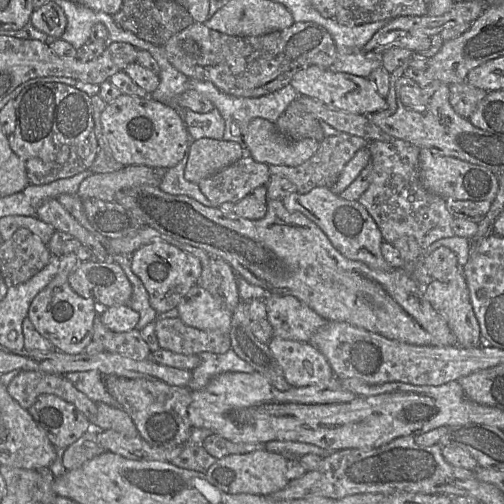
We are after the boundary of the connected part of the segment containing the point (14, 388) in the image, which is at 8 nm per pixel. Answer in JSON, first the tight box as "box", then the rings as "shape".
{"box":[7,370,97,423],"shape":[[[21,370],[7,385],[9,395],[25,409],[31,407],[36,398],[41,394],[54,394],[67,402],[76,406],[76,408],[92,423],[97,414],[97,404],[90,400],[84,393],[80,392],[67,378],[62,374],[45,373],[33,370]]]}

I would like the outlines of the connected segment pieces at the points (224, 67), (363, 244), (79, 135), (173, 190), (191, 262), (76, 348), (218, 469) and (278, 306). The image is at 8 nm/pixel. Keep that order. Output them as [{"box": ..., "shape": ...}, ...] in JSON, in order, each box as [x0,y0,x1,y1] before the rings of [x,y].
[{"box":[163,22,337,98],"shape":[[[193,22],[173,35],[163,49],[170,64],[184,75],[212,82],[226,94],[246,98],[283,88],[297,72],[309,66],[329,69],[337,57],[331,34],[314,22],[294,22],[286,29],[260,36],[231,36]]]},{"box":[281,187,394,270],"shape":[[[316,187],[305,194],[294,192],[281,201],[287,210],[299,211],[317,224],[333,246],[346,258],[363,262],[376,270],[394,269],[382,255],[381,245],[384,239],[375,220],[359,201],[344,199],[328,187]]]},{"box":[8,83,98,185],"shape":[[[37,83],[18,95],[14,107],[16,127],[8,142],[23,161],[31,185],[49,184],[90,168],[98,153],[91,97],[63,83]]]},{"box":[159,153,214,207],"shape":[[[188,153],[175,166],[162,173],[159,188],[168,194],[189,196],[204,206],[214,207],[214,205],[201,192],[198,183],[190,182],[184,177],[184,169],[187,164]]]},{"box":[130,242,202,314],"shape":[[[166,242],[144,245],[136,250],[130,259],[132,272],[145,286],[150,306],[158,314],[177,307],[190,288],[197,283],[202,272],[202,263],[197,257]]]},{"box":[28,253,100,354],"shape":[[[75,253],[63,256],[56,276],[37,294],[28,311],[28,317],[38,333],[49,340],[56,350],[66,354],[84,352],[93,340],[94,320],[100,309],[93,300],[78,295],[69,284],[68,277],[79,263]]]},{"box":[205,450,289,495],"shape":[[[254,450],[245,454],[230,454],[217,459],[205,472],[213,486],[227,494],[271,495],[289,483],[286,472],[289,458],[266,450]]]},{"box":[263,295,327,342],"shape":[[[267,295],[263,300],[273,337],[309,342],[327,322],[295,296]]]}]

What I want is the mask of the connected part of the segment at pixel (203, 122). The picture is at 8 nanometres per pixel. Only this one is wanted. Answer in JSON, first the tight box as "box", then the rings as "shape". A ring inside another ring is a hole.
{"box":[185,108,225,140],"shape":[[[217,108],[208,113],[196,113],[186,109],[185,126],[193,140],[201,138],[222,140],[225,131],[225,121]]]}

